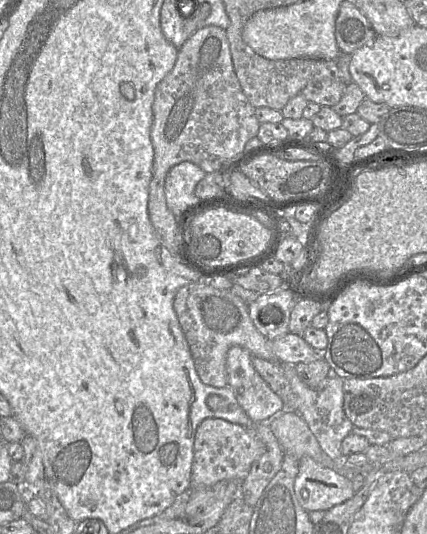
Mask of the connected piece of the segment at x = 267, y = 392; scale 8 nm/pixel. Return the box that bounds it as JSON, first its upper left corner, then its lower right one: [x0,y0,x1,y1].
[226,346,283,425]

